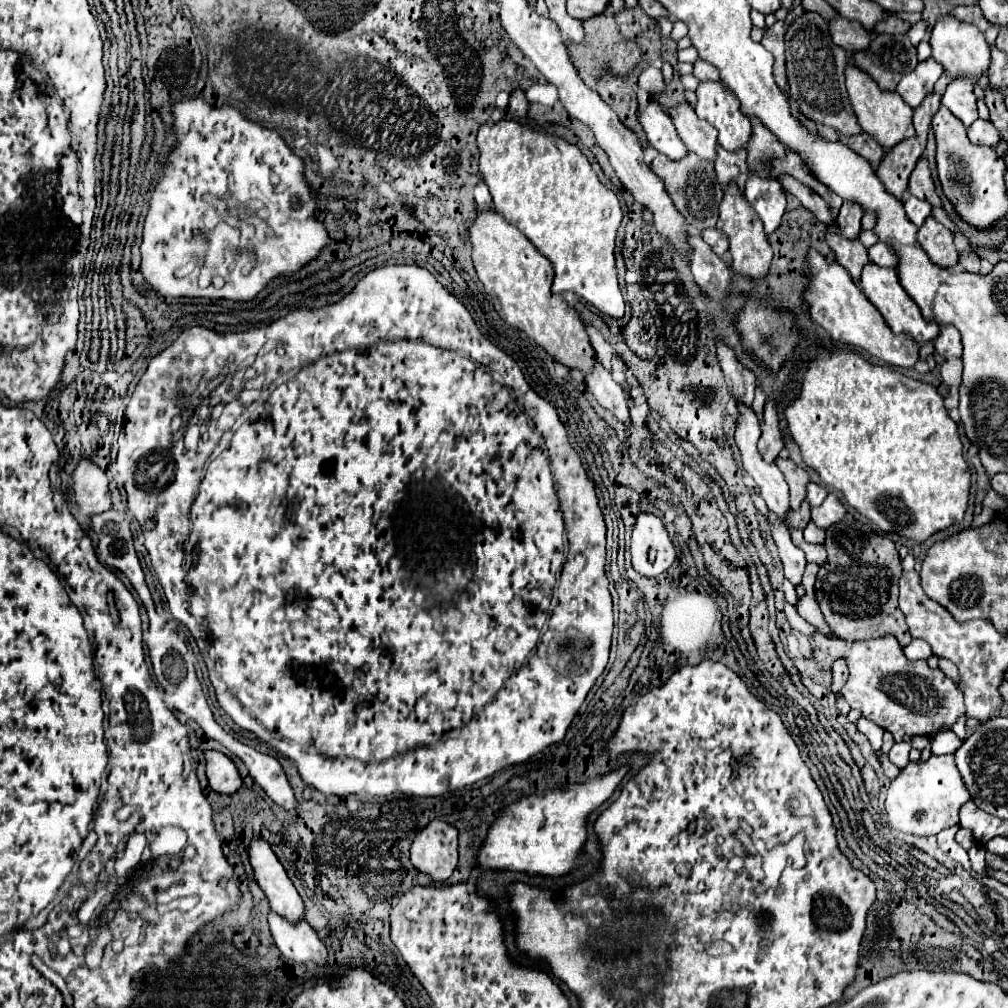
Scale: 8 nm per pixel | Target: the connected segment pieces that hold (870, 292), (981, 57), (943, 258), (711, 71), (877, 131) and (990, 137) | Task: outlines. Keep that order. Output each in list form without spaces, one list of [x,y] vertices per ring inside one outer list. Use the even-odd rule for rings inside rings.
[[[868,262],[864,266],[860,286],[862,286],[866,298],[878,308],[878,312],[882,314],[882,318],[886,320],[886,324],[890,326],[890,330],[894,334],[908,334],[918,346],[922,346],[924,342],[936,340],[936,336],[940,334],[940,328],[934,322],[926,322],[922,318],[920,310],[918,310],[916,302],[912,302],[912,298],[908,298],[908,294],[904,292],[904,288],[900,286],[900,282],[896,278],[896,270],[894,268],[880,268],[880,266]]]
[[[950,14],[938,18],[930,36],[930,46],[932,46],[932,58],[938,64],[942,64],[944,74],[950,80],[956,80],[956,78],[978,80],[990,66],[990,46],[986,44],[984,34],[976,30],[976,26],[968,26],[966,22],[960,22]]]
[[[932,216],[926,218],[926,222],[920,226],[918,242],[934,264],[940,264],[940,266],[958,264],[958,250],[954,246],[952,232],[942,224],[938,224]]]
[[[696,60],[696,78],[702,82],[702,80],[718,80],[718,70],[714,66],[710,66],[708,62],[704,60]]]
[[[848,64],[848,70],[846,70],[846,88],[848,88],[848,94],[850,94],[850,102],[852,102],[854,114],[858,118],[858,124],[886,152],[892,150],[902,140],[908,140],[908,138],[916,136],[916,130],[912,126],[912,108],[900,98],[900,94],[880,90],[874,82],[870,82],[870,78],[862,70],[856,70],[850,64]]]
[[[976,120],[968,128],[968,138],[970,138],[972,144],[978,144],[978,146],[994,146],[1000,140],[1000,134],[990,122]]]

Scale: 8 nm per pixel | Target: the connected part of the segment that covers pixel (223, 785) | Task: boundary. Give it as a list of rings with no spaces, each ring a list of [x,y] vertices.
[[[208,750],[204,752],[204,756],[206,756],[206,776],[210,788],[220,794],[236,794],[244,784],[236,764],[222,752]]]

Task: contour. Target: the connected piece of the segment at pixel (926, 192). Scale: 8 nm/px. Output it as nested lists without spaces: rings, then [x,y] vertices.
[[[920,158],[920,162],[916,164],[914,172],[910,174],[910,186],[908,192],[920,200],[926,200],[932,208],[940,208],[942,202],[934,190],[934,180],[930,176],[930,168],[926,158]]]

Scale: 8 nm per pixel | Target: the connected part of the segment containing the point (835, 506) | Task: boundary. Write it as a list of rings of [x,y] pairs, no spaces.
[[[828,494],[828,498],[820,506],[812,508],[812,522],[818,528],[828,528],[828,526],[840,522],[844,518],[844,514],[846,514],[846,510],[844,510],[842,502],[834,494]]]

